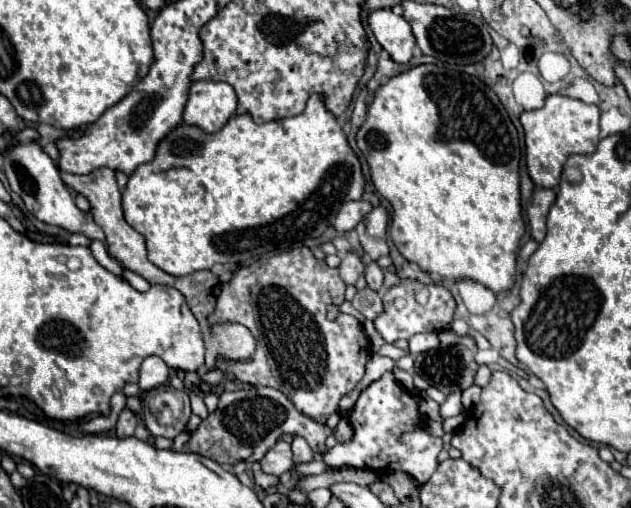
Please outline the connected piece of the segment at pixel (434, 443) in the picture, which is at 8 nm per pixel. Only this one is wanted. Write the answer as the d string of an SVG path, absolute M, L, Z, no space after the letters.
M391 371L381 379L367 385L355 407L349 413L353 423L353 439L349 443L337 443L333 449L323 453L329 467L359 467L371 471L403 471L417 483L427 483L435 473L439 461L437 455L443 449L443 441L427 433L423 417L419 413L419 401L397 383Z

